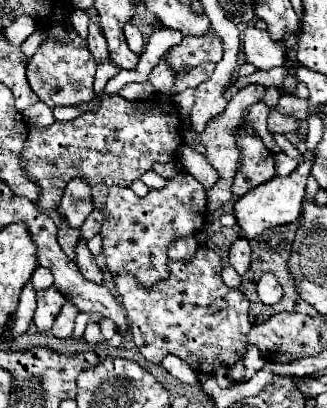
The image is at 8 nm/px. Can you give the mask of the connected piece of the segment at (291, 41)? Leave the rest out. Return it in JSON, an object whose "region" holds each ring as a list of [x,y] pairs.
{"region":[[[248,26],[242,36],[246,62],[254,64],[258,70],[284,66],[288,50],[296,46],[298,38],[300,32],[292,32],[292,36],[284,36],[284,40],[272,40],[268,30],[258,30],[254,26]]]}

